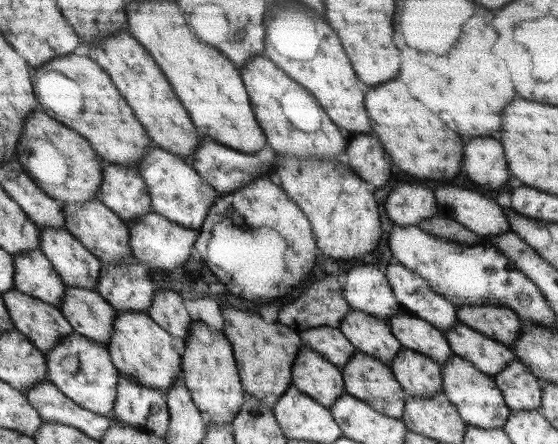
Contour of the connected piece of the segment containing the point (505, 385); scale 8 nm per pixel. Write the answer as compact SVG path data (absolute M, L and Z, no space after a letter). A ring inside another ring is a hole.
M514 359L503 371L494 375L492 380L502 393L504 404L510 413L539 409L542 382L519 360Z

